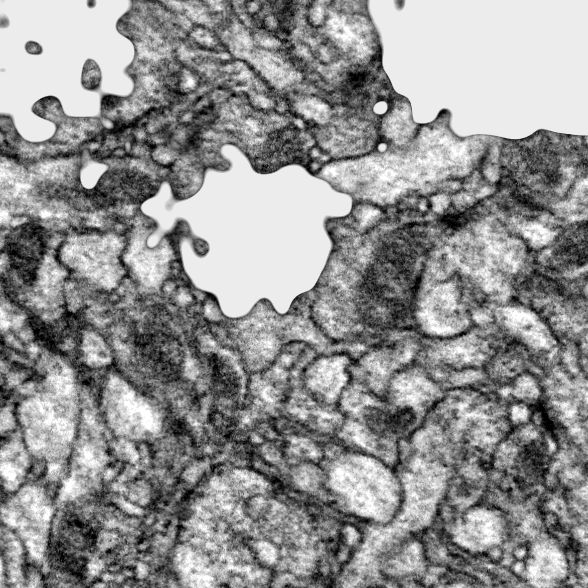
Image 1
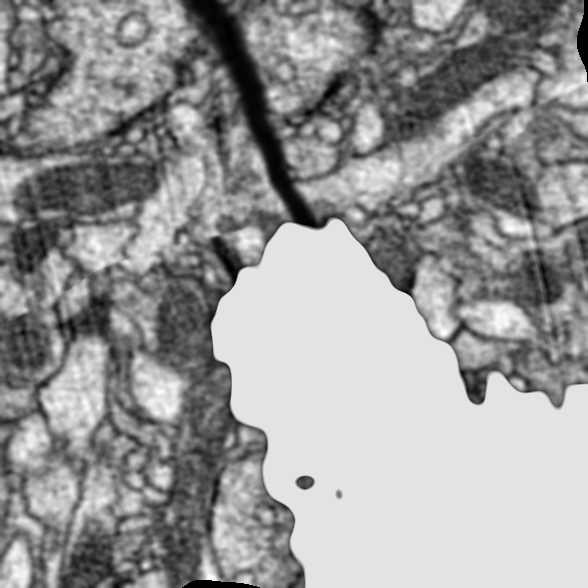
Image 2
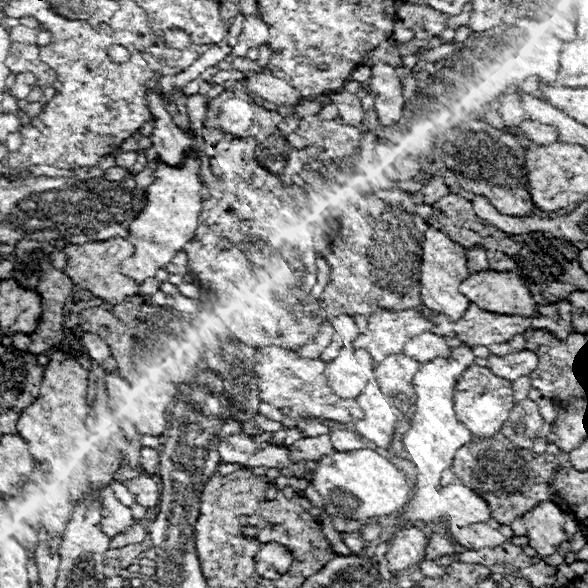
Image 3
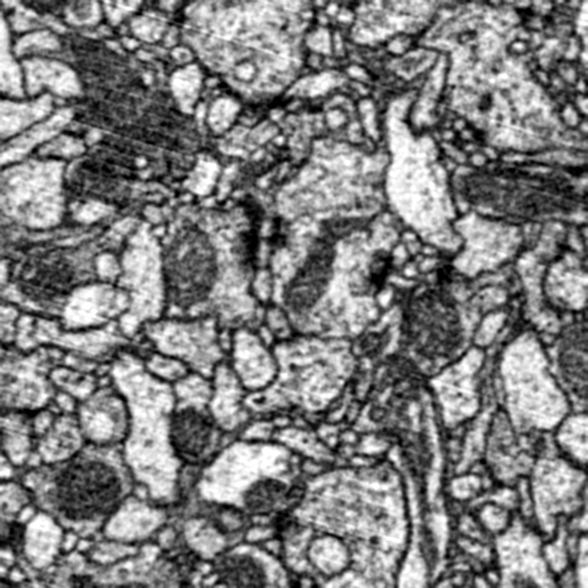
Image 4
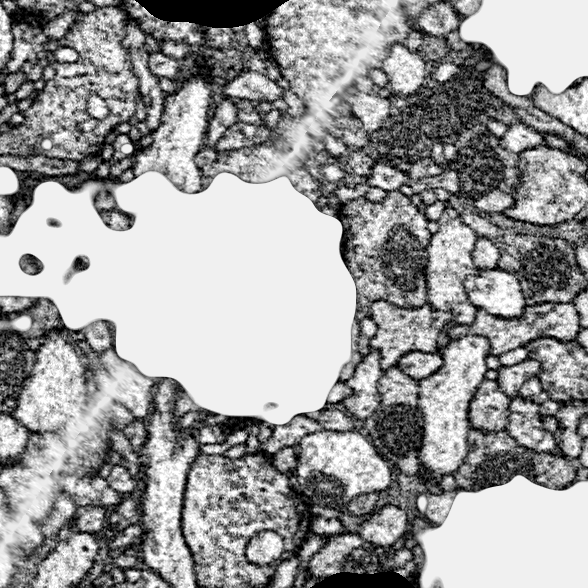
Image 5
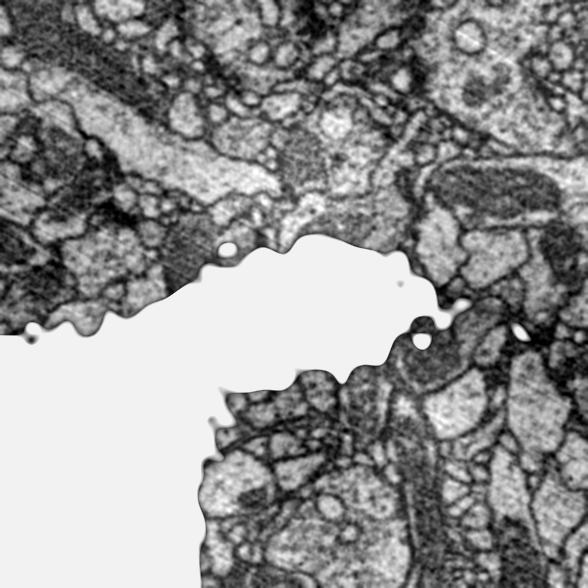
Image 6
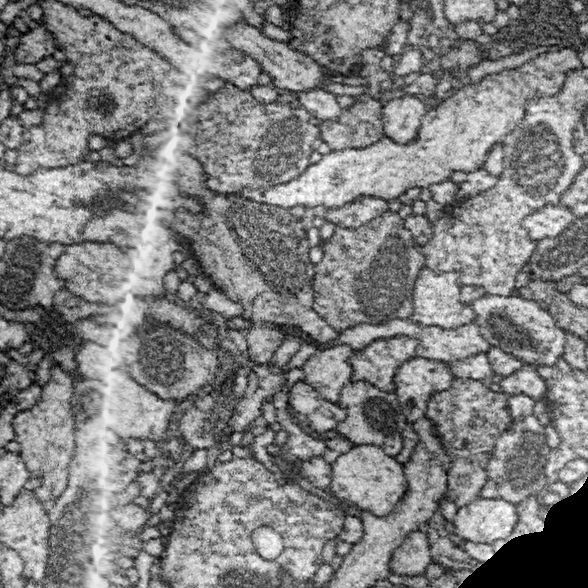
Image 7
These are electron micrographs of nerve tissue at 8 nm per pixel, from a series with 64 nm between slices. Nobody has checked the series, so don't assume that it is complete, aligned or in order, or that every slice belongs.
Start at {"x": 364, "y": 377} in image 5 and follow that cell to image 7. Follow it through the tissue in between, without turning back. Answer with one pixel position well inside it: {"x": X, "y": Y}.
{"x": 374, "y": 417}

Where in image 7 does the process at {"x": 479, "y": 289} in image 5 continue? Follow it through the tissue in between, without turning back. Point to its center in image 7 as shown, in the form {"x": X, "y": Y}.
{"x": 516, "y": 324}

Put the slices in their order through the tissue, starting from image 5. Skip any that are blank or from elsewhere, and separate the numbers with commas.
5, 4, 3, 2, 6, 1, 7

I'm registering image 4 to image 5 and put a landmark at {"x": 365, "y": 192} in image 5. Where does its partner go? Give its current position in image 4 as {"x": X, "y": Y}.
{"x": 226, "y": 198}

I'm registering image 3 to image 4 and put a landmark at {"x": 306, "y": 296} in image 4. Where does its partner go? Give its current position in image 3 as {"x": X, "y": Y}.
{"x": 296, "y": 299}

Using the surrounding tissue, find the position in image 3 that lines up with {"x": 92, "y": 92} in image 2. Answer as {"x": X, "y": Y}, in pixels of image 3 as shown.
{"x": 84, "y": 115}

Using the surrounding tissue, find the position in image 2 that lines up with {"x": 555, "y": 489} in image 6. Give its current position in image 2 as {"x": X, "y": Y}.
{"x": 54, "y": 479}

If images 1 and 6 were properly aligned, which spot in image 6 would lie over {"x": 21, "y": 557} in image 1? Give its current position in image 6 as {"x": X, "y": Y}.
{"x": 566, "y": 557}

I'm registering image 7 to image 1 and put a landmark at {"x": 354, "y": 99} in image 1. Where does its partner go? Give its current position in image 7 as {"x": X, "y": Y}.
{"x": 356, "y": 89}

